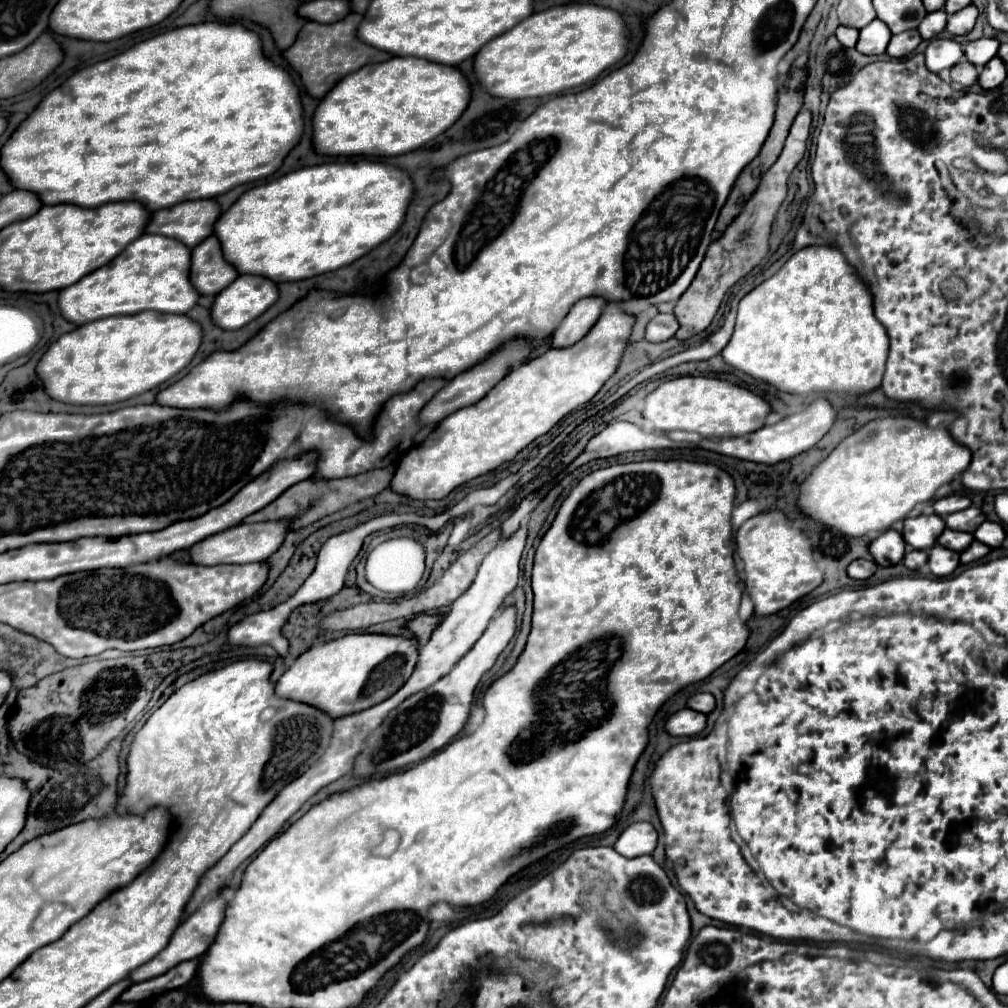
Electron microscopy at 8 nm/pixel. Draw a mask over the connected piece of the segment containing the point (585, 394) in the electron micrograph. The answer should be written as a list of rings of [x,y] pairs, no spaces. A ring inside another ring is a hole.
[[[614,301],[606,303],[600,319],[592,325],[592,329],[584,339],[568,347],[550,347],[544,355],[520,365],[518,369],[512,369],[484,399],[448,415],[424,439],[424,443],[420,443],[418,447],[414,447],[402,457],[390,487],[412,499],[444,499],[458,485],[468,483],[470,479],[496,469],[500,463],[514,459],[518,451],[522,451],[536,437],[550,431],[564,415],[568,415],[578,405],[590,401],[600,391],[600,387],[616,373],[624,357],[624,351],[628,347],[634,323],[636,317],[626,313],[622,309],[622,303],[614,303]]]

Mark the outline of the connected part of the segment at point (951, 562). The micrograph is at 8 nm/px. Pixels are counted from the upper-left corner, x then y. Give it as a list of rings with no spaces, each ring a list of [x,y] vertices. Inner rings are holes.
[[[934,545],[928,551],[928,567],[938,577],[948,577],[958,567],[960,555],[952,549],[944,549],[942,545]]]

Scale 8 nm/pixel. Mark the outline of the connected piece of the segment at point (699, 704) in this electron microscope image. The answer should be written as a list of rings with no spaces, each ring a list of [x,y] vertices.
[[[696,693],[688,699],[688,707],[698,713],[710,713],[714,709],[714,697],[710,693]]]

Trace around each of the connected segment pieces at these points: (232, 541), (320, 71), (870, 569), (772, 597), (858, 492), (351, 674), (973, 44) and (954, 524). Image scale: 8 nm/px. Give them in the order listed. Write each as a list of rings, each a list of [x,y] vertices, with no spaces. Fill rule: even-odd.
[[[268,521],[268,523],[252,523],[252,525],[236,525],[232,529],[226,529],[222,533],[216,533],[212,537],[206,537],[204,541],[176,551],[174,557],[182,563],[192,565],[222,565],[222,563],[254,563],[268,559],[284,541],[284,535],[288,531],[286,521]]]
[[[350,13],[348,17],[344,17],[342,21],[332,23],[332,25],[320,25],[320,23],[308,21],[300,29],[298,39],[294,41],[294,45],[288,47],[282,53],[282,57],[290,63],[290,67],[300,75],[300,79],[302,79],[302,83],[306,87],[306,93],[310,97],[320,99],[320,97],[324,97],[324,93],[330,91],[330,87],[336,85],[338,79],[346,77],[348,73],[358,71],[366,63],[382,63],[388,57],[392,57],[390,53],[378,51],[378,49],[368,47],[368,45],[358,41],[358,37],[356,37],[358,21],[362,21],[362,15],[358,15],[358,13]],[[346,59],[356,59],[356,61],[346,61]]]
[[[856,559],[848,565],[848,575],[852,579],[868,579],[876,571],[876,563],[868,559]]]
[[[764,511],[750,517],[736,533],[736,551],[744,561],[746,585],[756,615],[772,615],[822,583],[822,571],[812,559],[808,537],[800,529],[790,527],[782,511]]]
[[[884,417],[866,423],[862,429],[846,437],[804,481],[804,489],[800,489],[798,505],[804,513],[818,519],[824,527],[836,527],[844,535],[862,537],[870,531],[886,531],[892,523],[906,519],[916,503],[930,501],[938,487],[950,483],[954,475],[960,475],[970,465],[972,453],[968,455],[968,447],[954,441],[948,427],[940,423],[938,427],[928,427],[924,419],[914,417]]]
[[[344,635],[302,653],[276,681],[276,697],[302,701],[332,719],[370,709],[392,697],[412,675],[418,661],[414,639],[396,635]]]
[[[982,37],[982,39],[976,39],[976,41],[970,41],[964,45],[964,55],[966,59],[976,65],[978,69],[982,69],[992,57],[996,57],[998,53],[998,39],[988,39],[988,37]]]
[[[968,507],[968,509],[964,509],[964,511],[950,513],[944,521],[946,521],[946,527],[948,527],[948,529],[974,533],[984,519],[986,519],[986,517],[984,517],[984,513],[982,513],[978,507]]]

